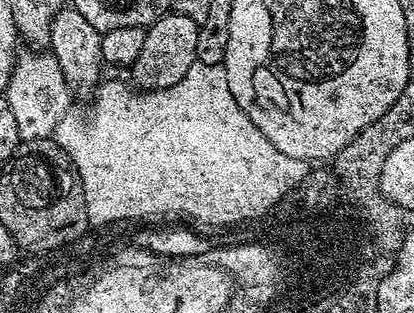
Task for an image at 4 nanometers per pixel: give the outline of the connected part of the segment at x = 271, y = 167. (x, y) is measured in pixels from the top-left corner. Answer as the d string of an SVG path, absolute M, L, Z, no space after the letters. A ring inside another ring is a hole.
M196 62L177 82L168 88L136 90L130 83L104 79L94 89L95 101L86 112L73 106L57 122L54 141L70 159L78 161L87 183L88 204L98 221L139 220L142 216L188 216L209 221L238 219L263 212L284 189L305 178L303 163L286 158L253 126L229 90L227 72L222 64L205 66Z

